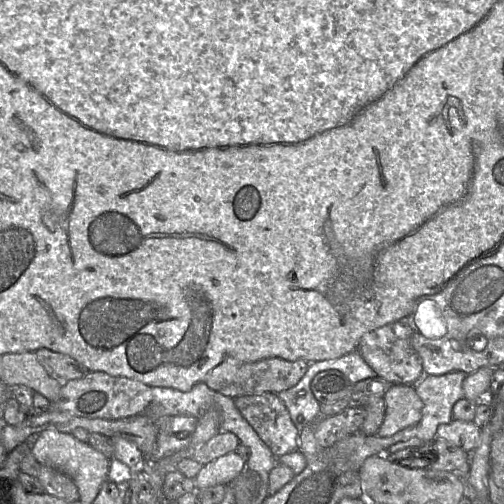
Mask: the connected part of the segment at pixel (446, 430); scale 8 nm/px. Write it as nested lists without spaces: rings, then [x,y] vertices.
[[[452,420],[437,428],[437,438],[453,443],[470,455],[476,450],[481,437],[481,428],[473,421]]]

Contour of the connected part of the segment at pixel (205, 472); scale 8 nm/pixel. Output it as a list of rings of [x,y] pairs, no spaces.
[[[229,452],[202,466],[195,479],[196,489],[218,484],[228,485],[246,469],[246,459],[236,452]]]

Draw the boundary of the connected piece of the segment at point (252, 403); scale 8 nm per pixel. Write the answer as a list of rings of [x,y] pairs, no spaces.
[[[277,393],[238,396],[234,404],[276,458],[298,449],[300,430]]]

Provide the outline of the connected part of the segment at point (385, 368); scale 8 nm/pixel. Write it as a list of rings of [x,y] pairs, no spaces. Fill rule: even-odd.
[[[404,320],[395,321],[365,333],[356,351],[374,370],[376,377],[393,385],[414,386],[425,374],[421,358],[411,345],[411,335],[412,329]]]

